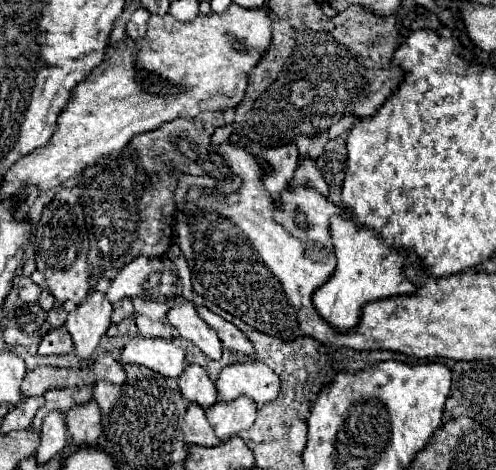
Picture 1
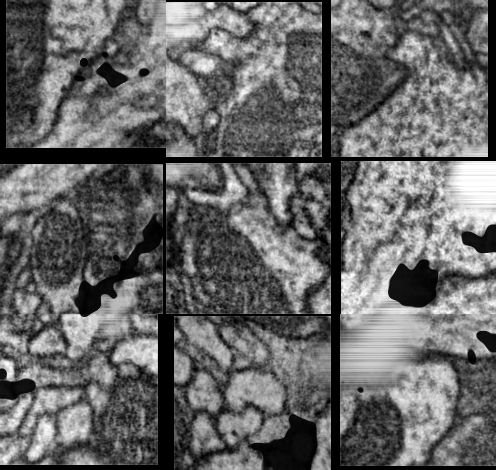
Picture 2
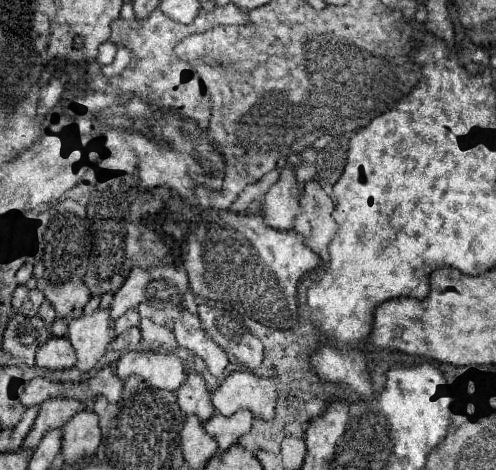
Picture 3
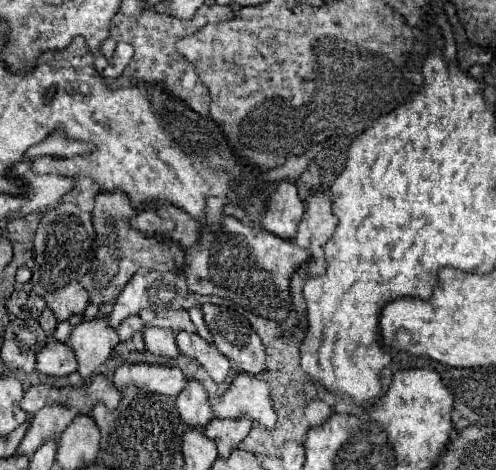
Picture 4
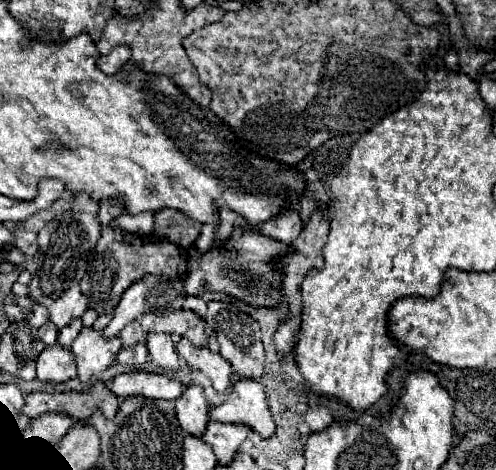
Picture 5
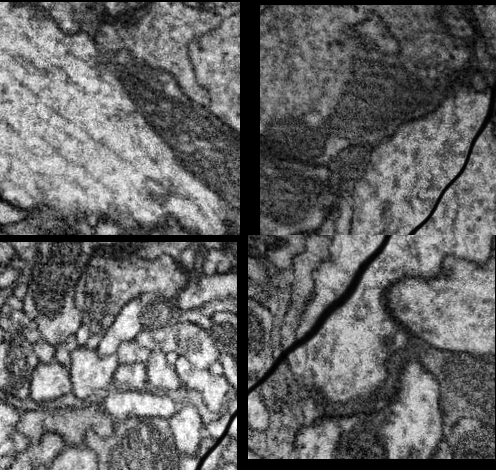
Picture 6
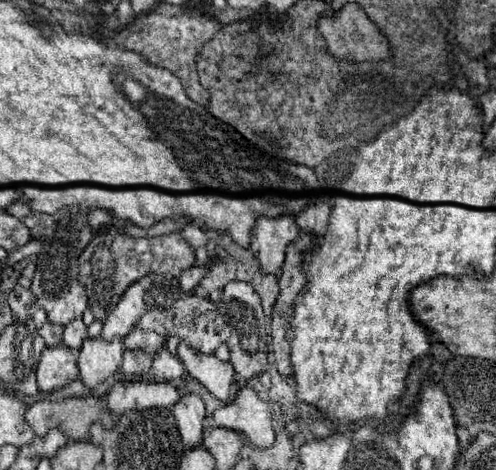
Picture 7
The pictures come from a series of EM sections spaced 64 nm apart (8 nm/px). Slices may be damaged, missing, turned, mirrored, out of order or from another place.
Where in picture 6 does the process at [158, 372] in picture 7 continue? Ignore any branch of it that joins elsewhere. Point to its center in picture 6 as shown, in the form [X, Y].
[161, 377]

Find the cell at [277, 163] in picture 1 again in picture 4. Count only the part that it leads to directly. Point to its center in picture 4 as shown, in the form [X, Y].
[283, 217]

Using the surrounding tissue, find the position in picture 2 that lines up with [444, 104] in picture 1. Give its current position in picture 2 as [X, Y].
[435, 104]

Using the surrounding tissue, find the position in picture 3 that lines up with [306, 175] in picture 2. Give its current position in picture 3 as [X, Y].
[306, 169]

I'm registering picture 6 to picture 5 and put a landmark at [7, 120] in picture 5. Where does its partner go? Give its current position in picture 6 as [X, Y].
[1, 123]

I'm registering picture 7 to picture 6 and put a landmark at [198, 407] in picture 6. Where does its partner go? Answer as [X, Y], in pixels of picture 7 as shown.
[203, 389]

